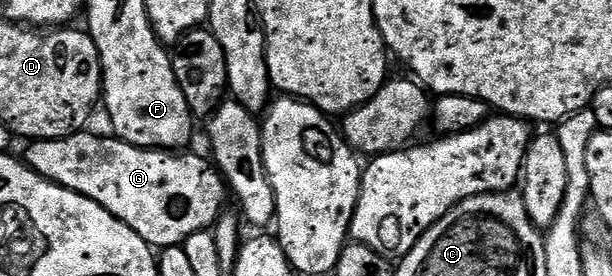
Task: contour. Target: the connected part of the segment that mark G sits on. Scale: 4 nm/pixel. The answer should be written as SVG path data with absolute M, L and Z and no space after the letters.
M83 131L80 133L73 133L71 137L61 137L60 139L52 139L51 141L30 141L27 144L26 157L24 156L24 163L32 170L33 173L38 173L44 180L51 181L57 185L64 186L65 189L72 190L73 193L84 195L88 199L92 199L100 207L104 207L116 219L120 219L120 223L124 223L128 227L132 227L132 231L136 231L136 235L140 235L140 239L144 239L155 250L161 251L172 247L173 245L182 245L197 233L209 230L218 222L218 218L223 214L227 208L226 197L228 201L228 186L221 173L209 160L206 161L198 153L190 153L191 151L171 151L168 149L141 149L127 141L120 141L113 135L107 137L97 137L91 131Z

